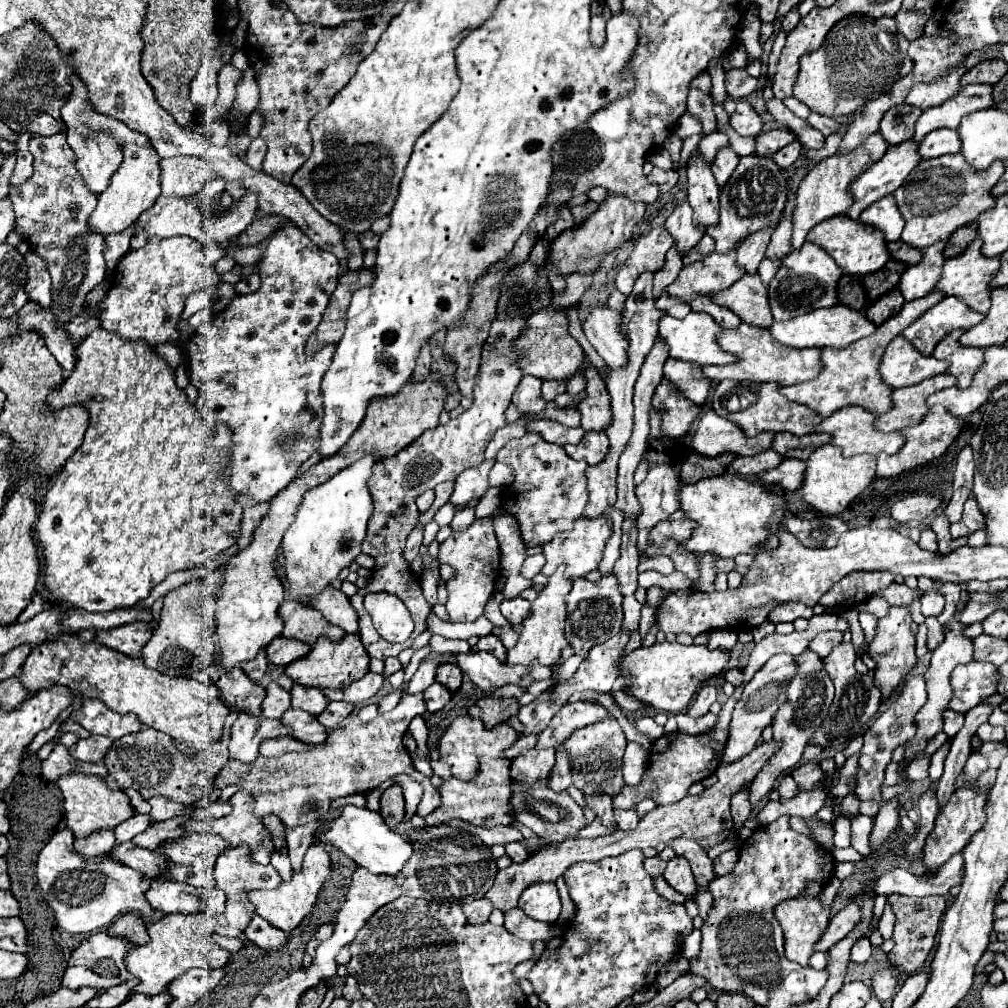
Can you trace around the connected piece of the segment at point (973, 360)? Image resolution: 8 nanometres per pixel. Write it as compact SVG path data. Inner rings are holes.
M953 331L949 333L941 345L937 345L937 349L933 351L933 357L937 359L945 359L951 363L949 371L951 375L955 375L959 379L959 387L965 389L973 383L973 377L977 373L977 369L981 367L983 361L983 353L985 349L977 349L977 347L963 347L959 345L959 337L965 331Z

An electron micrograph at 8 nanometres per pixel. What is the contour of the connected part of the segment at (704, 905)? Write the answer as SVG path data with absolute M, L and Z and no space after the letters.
M705 891L705 893L697 893L697 895L695 895L695 903L697 903L697 907L699 907L699 917L705 919L709 907L713 905L713 897L711 897L709 891Z

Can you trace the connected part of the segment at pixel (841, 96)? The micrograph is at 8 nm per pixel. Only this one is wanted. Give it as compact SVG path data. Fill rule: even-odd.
M849 17L839 21L827 35L821 49L801 57L801 71L793 95L811 111L827 117L841 117L859 111L867 101L877 99L913 69L907 55L909 41L897 31L895 19Z

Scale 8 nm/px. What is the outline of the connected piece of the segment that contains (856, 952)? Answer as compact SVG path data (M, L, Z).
M865 937L865 939L861 939L861 941L857 941L853 945L853 949L851 949L851 961L853 963L865 963L871 957L871 951L873 951L873 947L871 947L869 939Z

